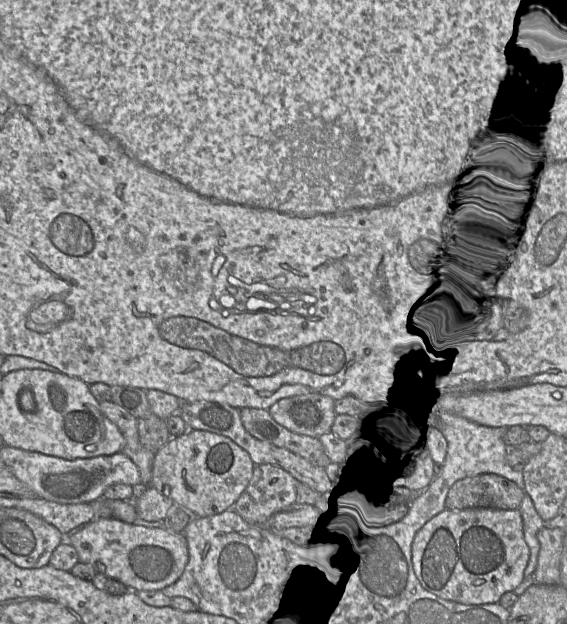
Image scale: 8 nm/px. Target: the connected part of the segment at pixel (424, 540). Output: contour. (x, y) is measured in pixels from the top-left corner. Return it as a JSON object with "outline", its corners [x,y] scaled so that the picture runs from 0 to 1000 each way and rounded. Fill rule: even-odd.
{"outline":[[[783,816],[734,853],[725,872],[728,913],[746,942],[780,960],[813,968],[878,966],[889,950],[907,949],[926,926],[933,893],[915,816]]]}

